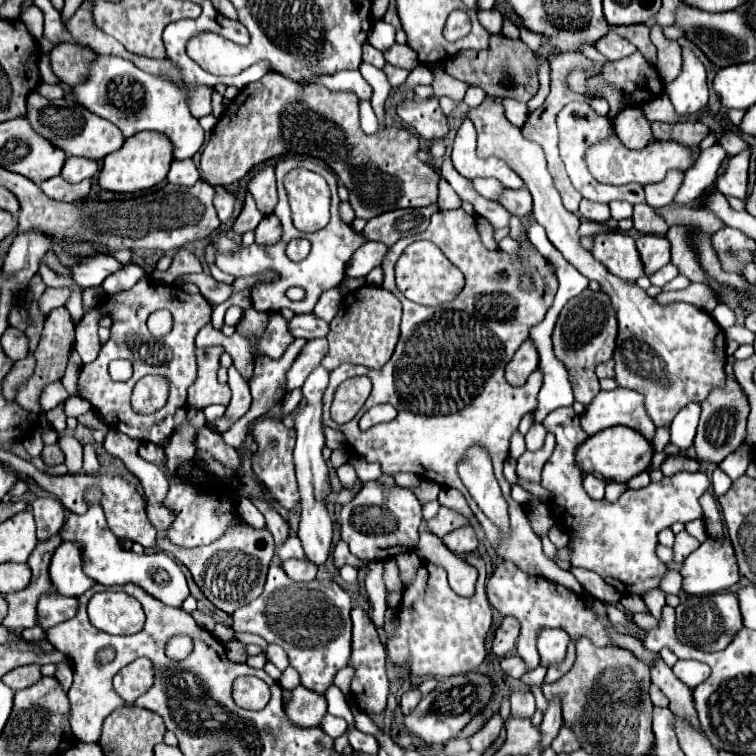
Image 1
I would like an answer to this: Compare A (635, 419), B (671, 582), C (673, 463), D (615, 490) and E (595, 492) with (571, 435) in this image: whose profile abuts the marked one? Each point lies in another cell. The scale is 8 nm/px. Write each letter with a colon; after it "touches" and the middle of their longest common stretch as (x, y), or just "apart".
A: touches (581, 427)
B: touches (661, 578)
C: touches (681, 470)
D: touches (614, 499)
E: touches (587, 493)

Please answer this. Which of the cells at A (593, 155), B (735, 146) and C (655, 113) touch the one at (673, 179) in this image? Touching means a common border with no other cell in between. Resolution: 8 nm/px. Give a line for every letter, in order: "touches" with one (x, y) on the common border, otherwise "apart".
A: touches (665, 176)
B: apart
C: apart

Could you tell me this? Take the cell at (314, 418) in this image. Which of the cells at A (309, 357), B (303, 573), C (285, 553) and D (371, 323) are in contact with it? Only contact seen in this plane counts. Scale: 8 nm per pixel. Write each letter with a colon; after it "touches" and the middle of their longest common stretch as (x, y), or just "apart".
A: touches (309, 374)
B: touches (313, 563)
C: touches (301, 546)
D: touches (325, 368)

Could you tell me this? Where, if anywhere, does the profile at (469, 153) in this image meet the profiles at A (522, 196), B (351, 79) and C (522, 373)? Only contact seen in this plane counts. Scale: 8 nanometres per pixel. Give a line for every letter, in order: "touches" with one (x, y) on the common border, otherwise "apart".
A: touches (515, 188)
B: apart
C: apart

